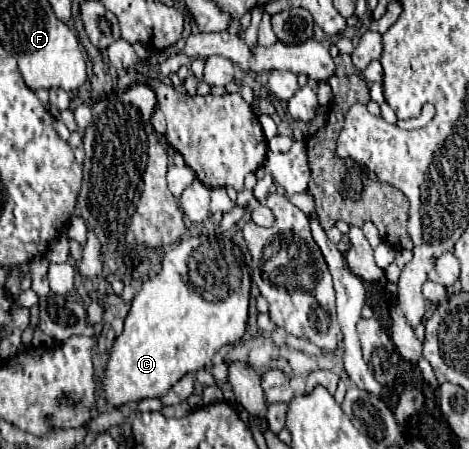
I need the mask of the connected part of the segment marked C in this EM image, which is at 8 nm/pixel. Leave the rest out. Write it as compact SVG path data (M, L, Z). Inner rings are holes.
M188 237L162 257L162 267L156 275L148 277L132 299L130 313L124 321L124 331L116 337L108 369L104 375L104 397L110 405L120 407L128 401L146 397L162 397L186 373L194 373L208 365L212 357L224 347L238 343L248 325L250 305L250 273L242 249L226 237ZM188 263L194 263L194 277Z

